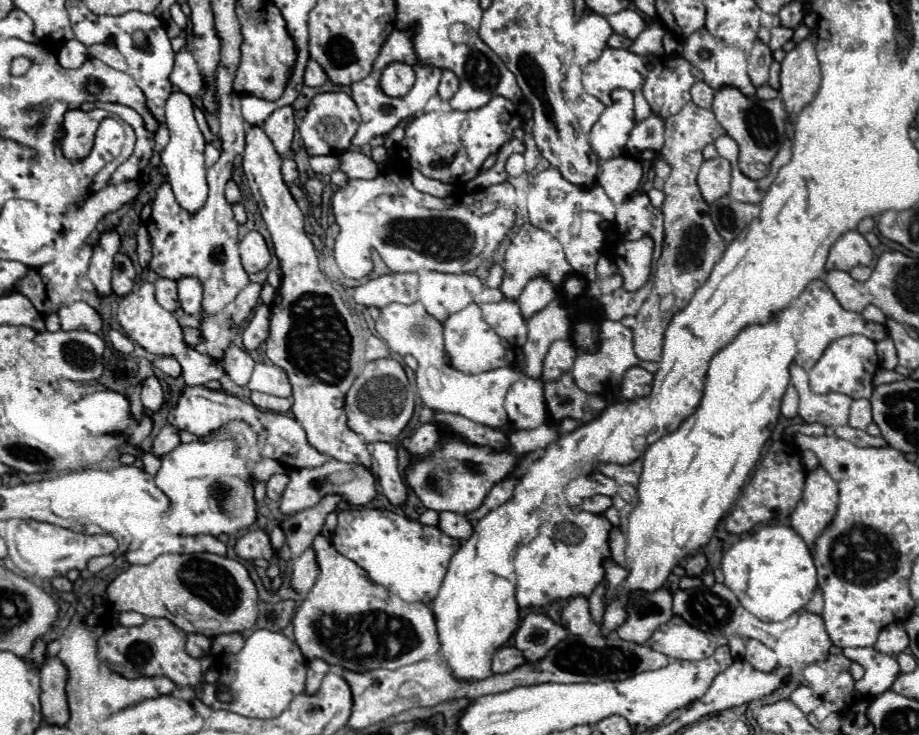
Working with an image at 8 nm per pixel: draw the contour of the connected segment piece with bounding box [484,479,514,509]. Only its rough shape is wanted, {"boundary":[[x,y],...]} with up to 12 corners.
{"boundary":[[504,479],[492,489],[484,507],[508,501],[514,489],[514,479]]}

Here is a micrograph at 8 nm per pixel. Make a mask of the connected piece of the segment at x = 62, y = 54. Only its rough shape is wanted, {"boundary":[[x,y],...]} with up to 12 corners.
{"boundary":[[70,39],[58,51],[64,69],[76,69],[88,59],[88,49]]}

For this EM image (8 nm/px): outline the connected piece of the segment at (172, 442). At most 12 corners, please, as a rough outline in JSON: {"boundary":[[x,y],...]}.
{"boundary":[[164,425],[152,443],[152,455],[164,457],[180,445],[178,429]]}

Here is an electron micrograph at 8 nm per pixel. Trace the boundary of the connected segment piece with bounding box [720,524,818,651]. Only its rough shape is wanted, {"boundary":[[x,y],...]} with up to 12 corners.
{"boundary":[[761,526],[722,557],[726,587],[772,623],[798,623],[818,585],[796,531]]}

